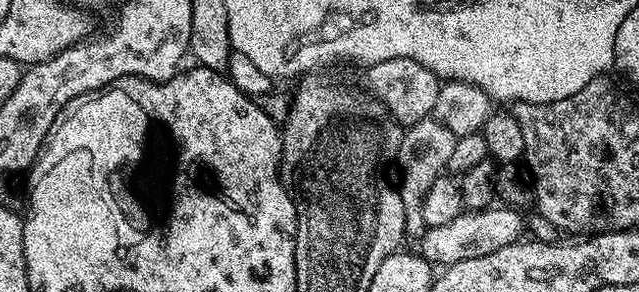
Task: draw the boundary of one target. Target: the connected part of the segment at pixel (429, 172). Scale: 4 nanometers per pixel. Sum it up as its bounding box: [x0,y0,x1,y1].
[396,118,456,238]

